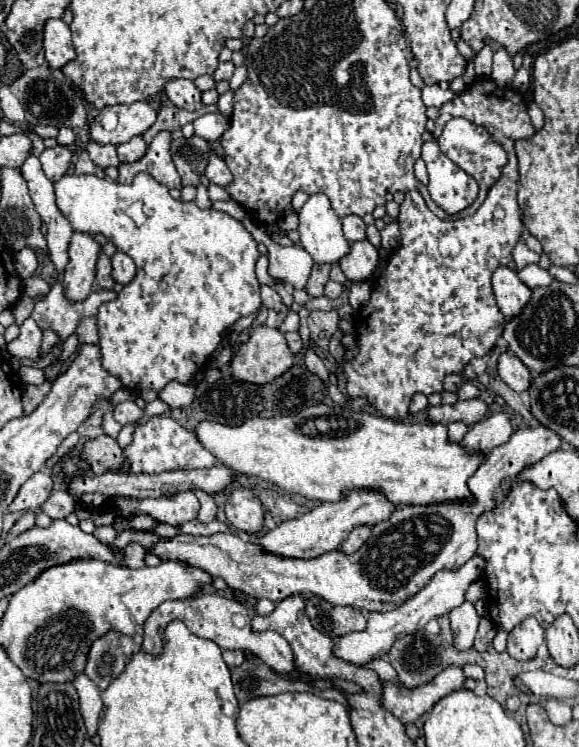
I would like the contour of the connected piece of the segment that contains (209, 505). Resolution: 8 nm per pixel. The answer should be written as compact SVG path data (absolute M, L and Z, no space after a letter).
M192 489L192 493L198 497L198 501L200 501L200 505L202 505L202 509L200 509L200 513L198 513L198 519L204 521L204 523L212 521L212 519L216 517L216 505L214 505L212 497L208 497L206 493L200 493L200 489Z

